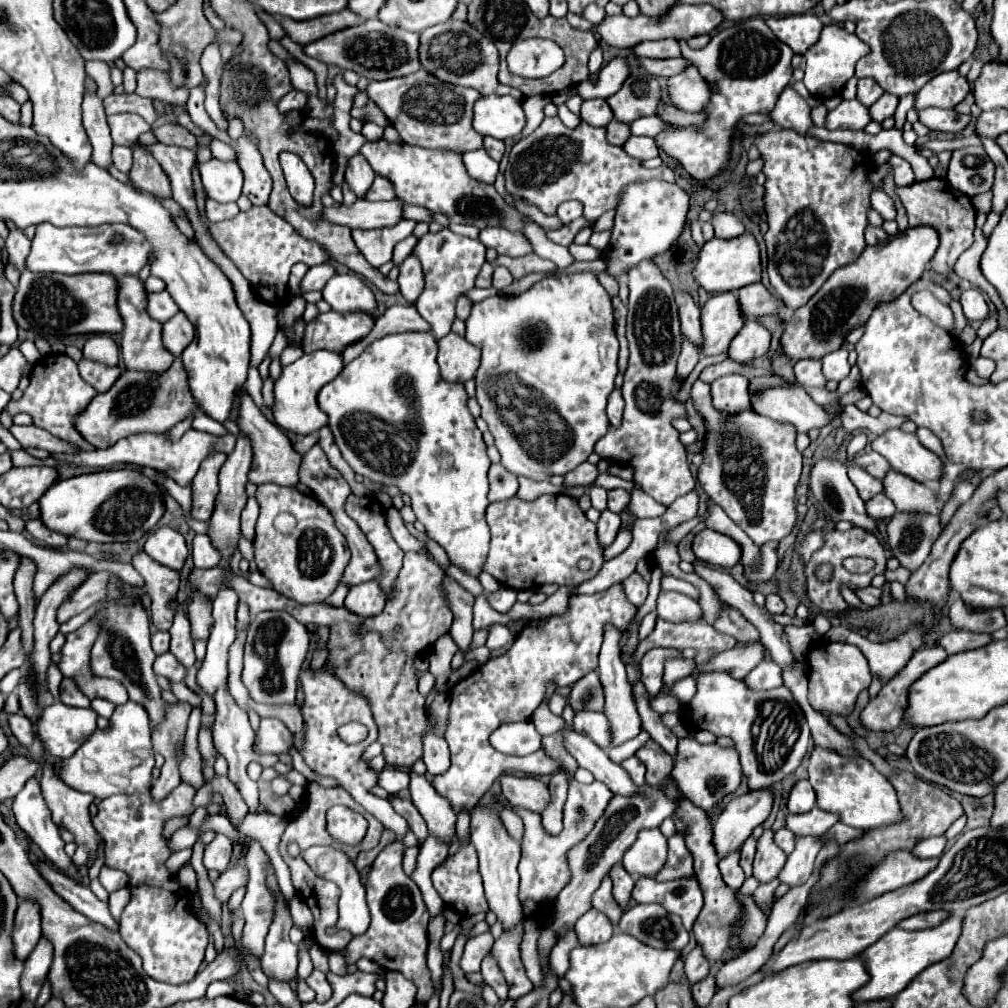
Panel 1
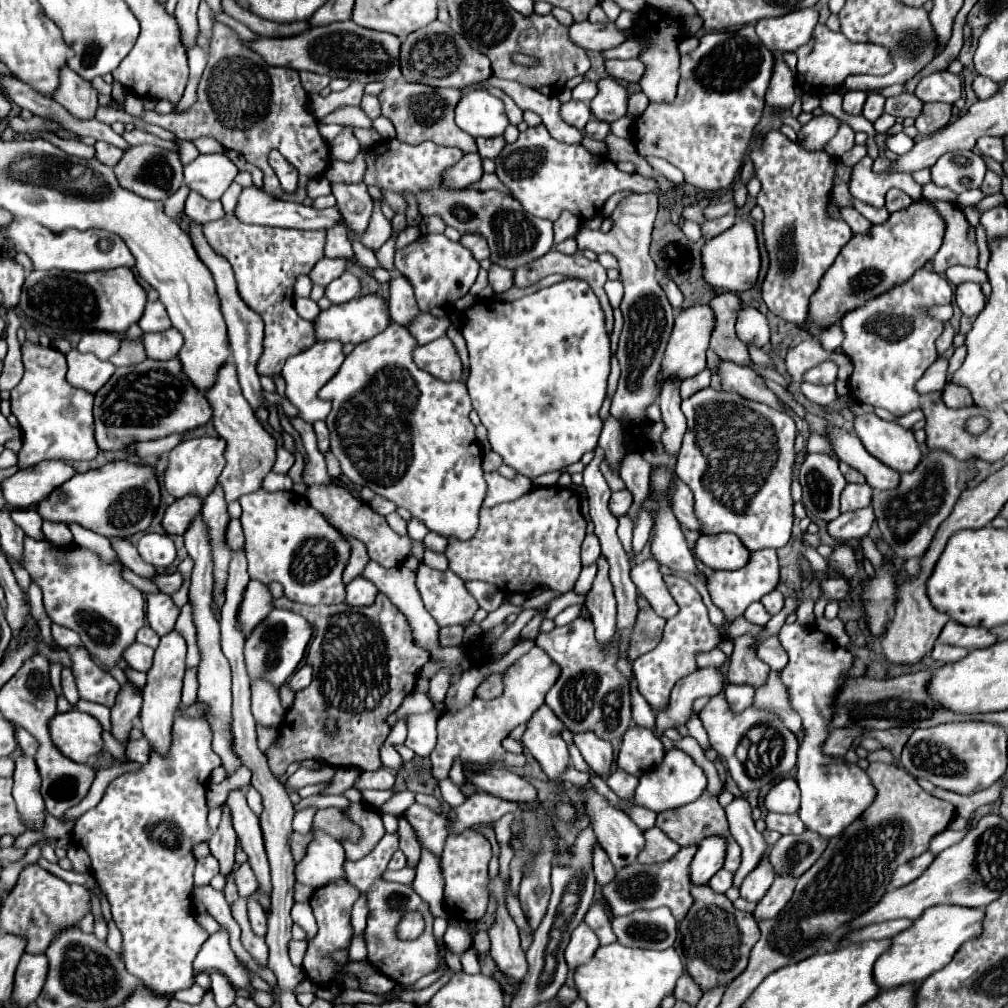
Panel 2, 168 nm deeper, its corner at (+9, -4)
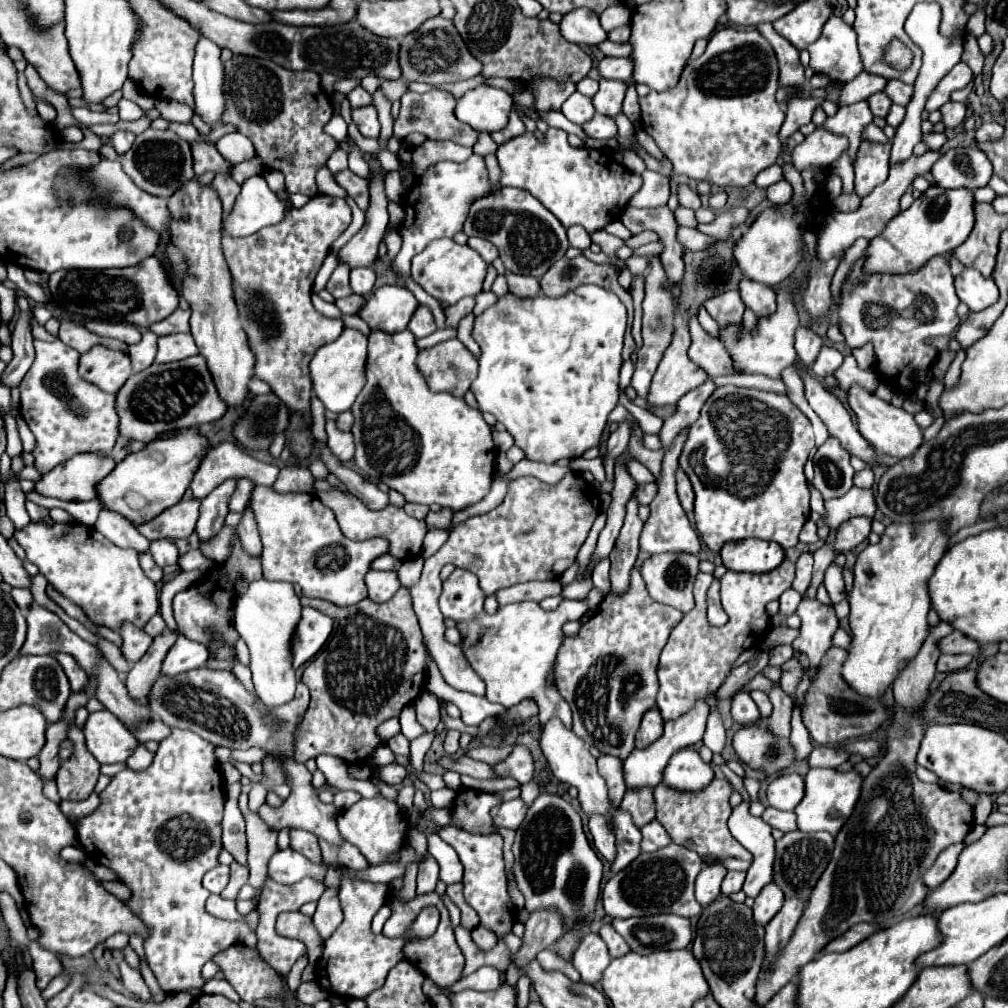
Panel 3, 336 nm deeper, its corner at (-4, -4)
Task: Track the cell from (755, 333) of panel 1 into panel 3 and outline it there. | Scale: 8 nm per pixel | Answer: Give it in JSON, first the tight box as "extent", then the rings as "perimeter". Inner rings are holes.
{"extent":[739,277,775,317],"perimeter":[[[747,277],[741,279],[739,283],[743,303],[755,311],[757,317],[765,317],[775,313],[775,291],[763,283],[755,283]]]}

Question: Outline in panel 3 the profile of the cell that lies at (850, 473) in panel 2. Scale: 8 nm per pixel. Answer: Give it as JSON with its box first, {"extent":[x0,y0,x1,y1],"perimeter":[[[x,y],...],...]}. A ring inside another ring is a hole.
{"extent":[853,467,873,489],"perimeter":[[[867,467],[867,469],[859,471],[859,473],[855,473],[853,485],[861,487],[861,489],[871,489],[871,485],[873,485],[873,471]]]}

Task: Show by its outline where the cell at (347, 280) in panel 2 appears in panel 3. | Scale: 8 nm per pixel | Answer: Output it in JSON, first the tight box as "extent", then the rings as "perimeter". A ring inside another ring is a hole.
{"extent":[351,267,375,295],"perimeter":[[[355,267],[351,269],[351,289],[357,295],[371,293],[375,285],[375,271],[373,267]]]}

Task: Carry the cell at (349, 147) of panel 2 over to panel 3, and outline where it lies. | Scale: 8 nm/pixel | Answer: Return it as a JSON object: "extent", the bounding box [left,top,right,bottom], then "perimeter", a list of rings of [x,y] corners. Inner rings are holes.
{"extent":[351,105,379,139],"perimeter":[[[373,105],[351,109],[351,117],[365,137],[373,137],[373,139],[379,137],[379,119],[377,119],[377,109]]]}

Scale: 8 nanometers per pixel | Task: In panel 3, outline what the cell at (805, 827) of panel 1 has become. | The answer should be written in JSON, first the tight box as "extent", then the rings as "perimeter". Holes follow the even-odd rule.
{"extent":[761,807,797,831],"perimeter":[[[767,807],[761,815],[761,819],[765,823],[769,823],[771,827],[775,829],[781,829],[781,831],[795,831],[797,825],[795,825],[795,813],[793,811],[779,811],[779,809],[773,809],[773,807]]]}

